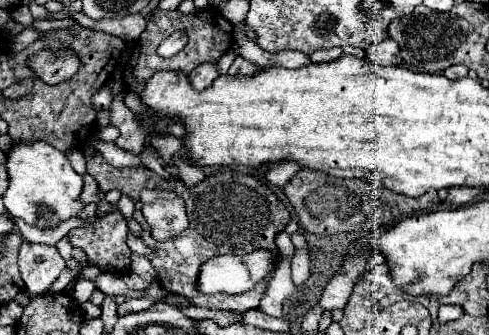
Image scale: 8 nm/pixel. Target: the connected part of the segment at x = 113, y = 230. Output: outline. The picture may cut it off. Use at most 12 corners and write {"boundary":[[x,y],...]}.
{"boundary":[[114,211],[70,231],[104,273],[126,275],[126,219]]}

